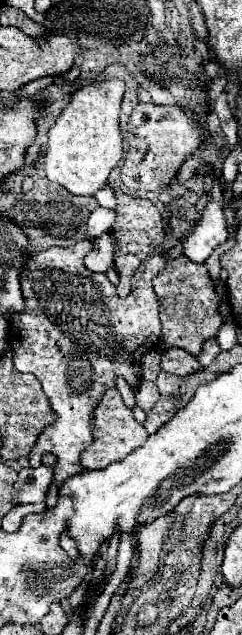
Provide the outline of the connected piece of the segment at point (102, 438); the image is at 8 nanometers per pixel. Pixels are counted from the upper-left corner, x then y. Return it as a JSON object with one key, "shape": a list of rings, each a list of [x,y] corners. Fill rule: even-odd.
{"shape":[[[116,387],[106,389],[104,397],[100,397],[100,405],[92,413],[92,447],[88,447],[82,453],[82,467],[84,469],[104,469],[106,465],[124,459],[128,453],[132,453],[136,447],[144,445],[148,439],[146,429],[134,419],[132,409],[128,409],[120,397],[120,391]]]}

